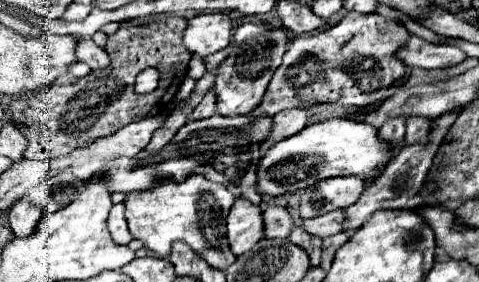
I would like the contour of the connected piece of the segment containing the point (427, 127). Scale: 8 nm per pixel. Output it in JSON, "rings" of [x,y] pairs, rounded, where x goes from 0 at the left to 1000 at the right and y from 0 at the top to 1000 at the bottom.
{"rings":[[[854,415],[846,507],[887,507],[896,465],[900,465],[900,429],[891,429],[887,415]]]}

